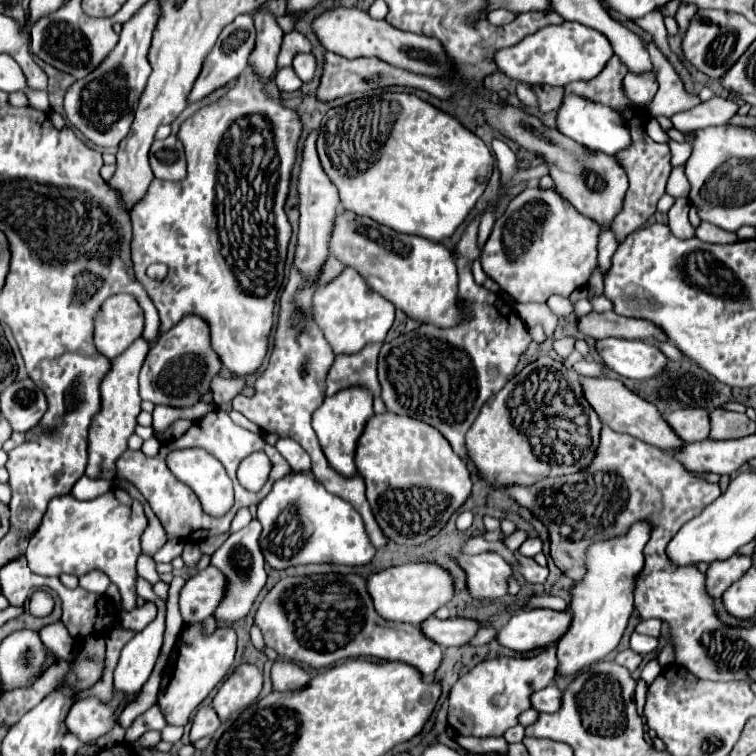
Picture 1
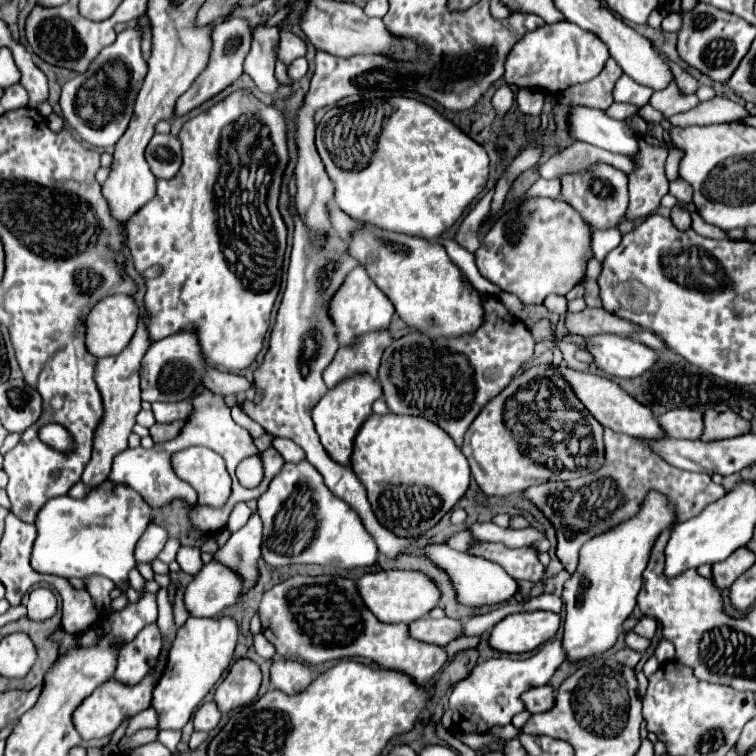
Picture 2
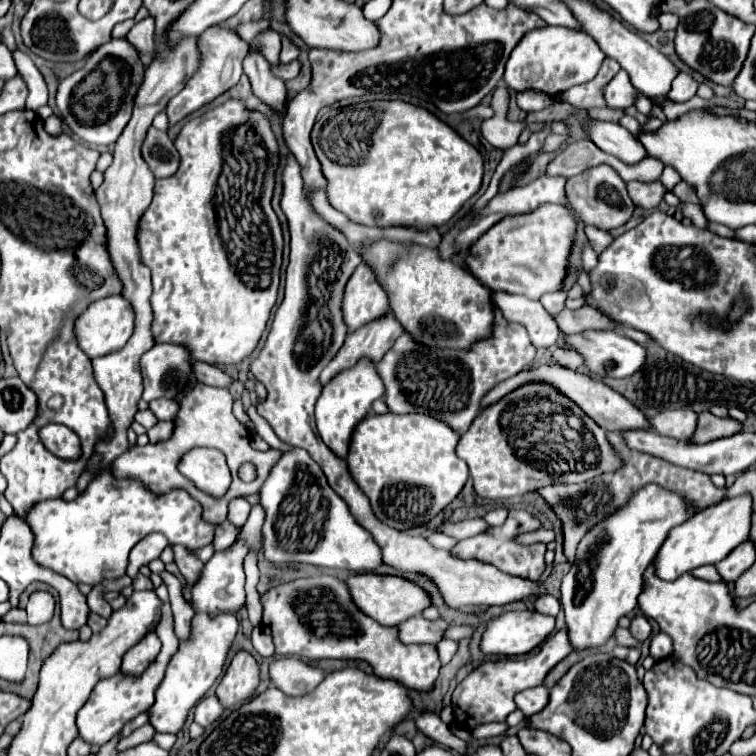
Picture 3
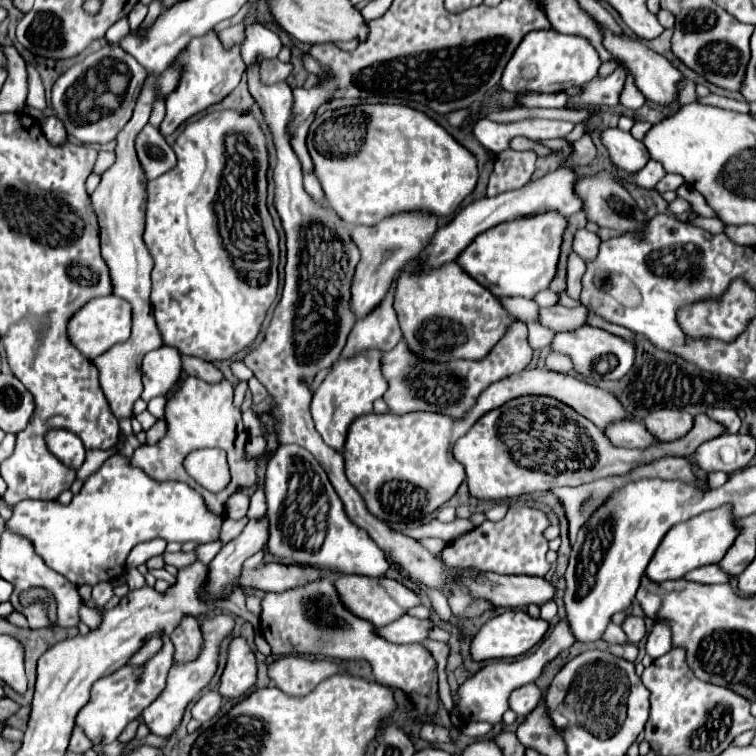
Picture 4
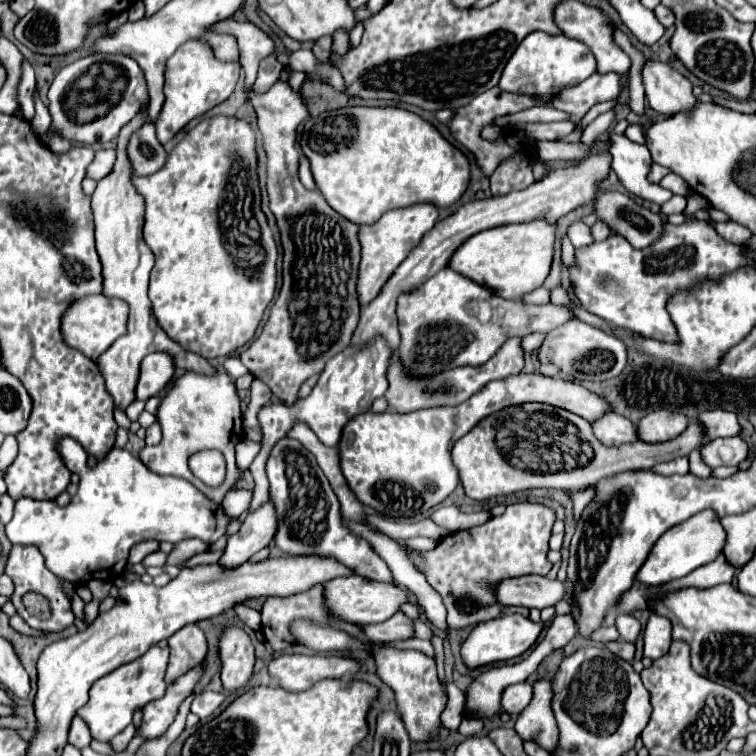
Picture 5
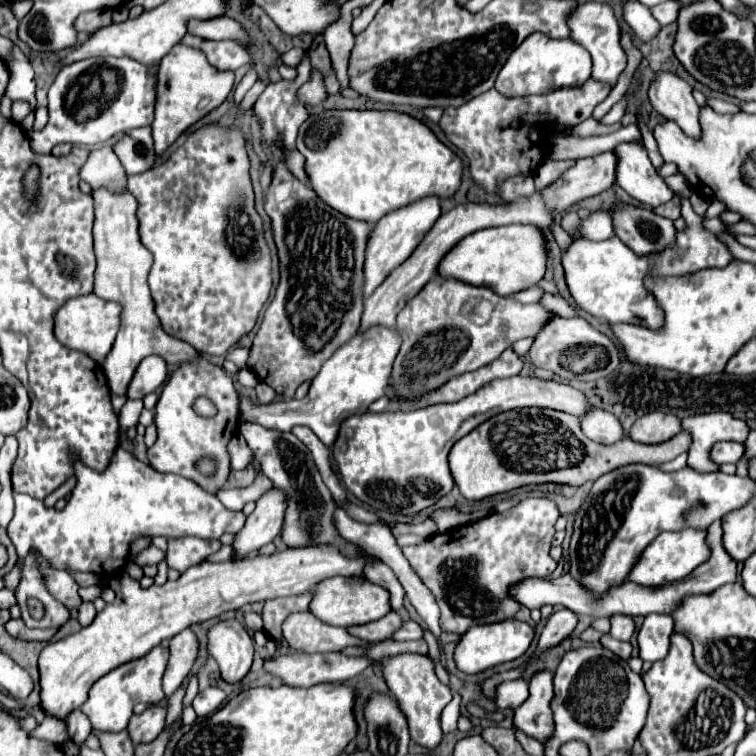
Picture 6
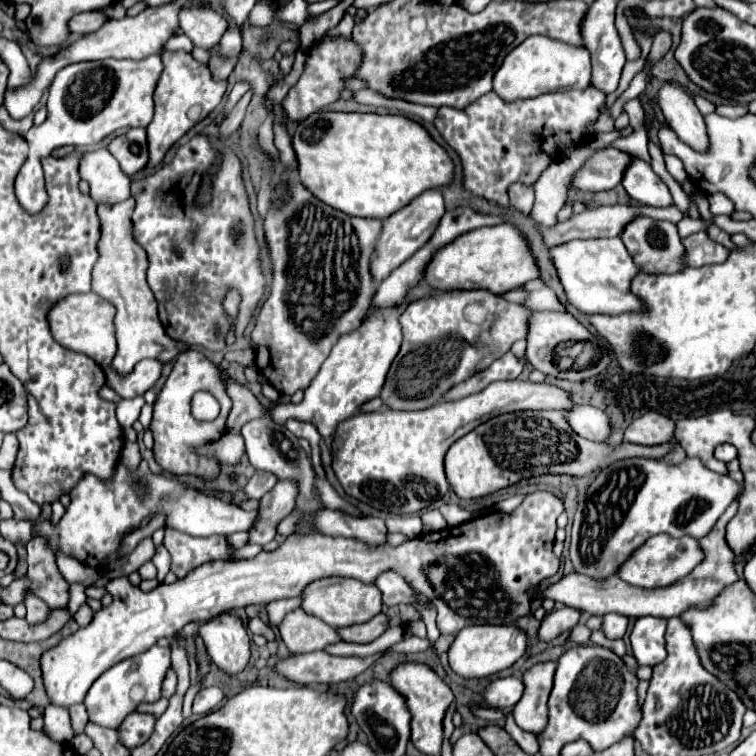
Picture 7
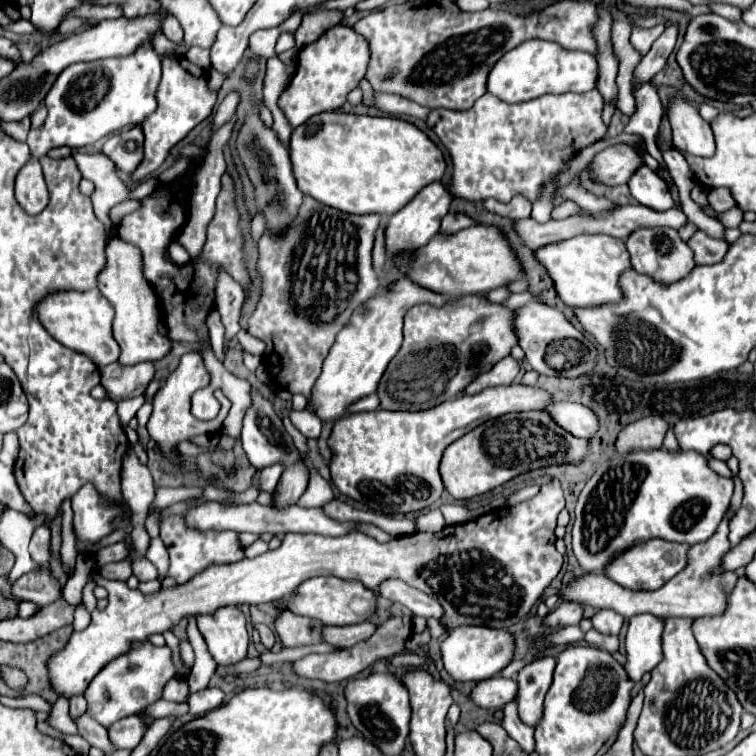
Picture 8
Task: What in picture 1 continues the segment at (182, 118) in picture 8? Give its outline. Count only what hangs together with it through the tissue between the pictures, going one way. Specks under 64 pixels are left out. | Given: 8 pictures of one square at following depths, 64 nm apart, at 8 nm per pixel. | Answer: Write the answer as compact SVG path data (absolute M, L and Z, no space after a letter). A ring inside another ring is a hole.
M240 14L228 26L224 26L216 40L216 46L210 52L210 56L206 58L206 64L204 64L198 80L194 82L194 88L190 90L186 102L188 104L198 102L198 100L206 98L210 92L214 92L214 90L226 86L230 80L238 78L242 74L242 70L248 66L248 56L254 48L254 40L256 40L256 30L254 30L254 22L252 22L250 14Z

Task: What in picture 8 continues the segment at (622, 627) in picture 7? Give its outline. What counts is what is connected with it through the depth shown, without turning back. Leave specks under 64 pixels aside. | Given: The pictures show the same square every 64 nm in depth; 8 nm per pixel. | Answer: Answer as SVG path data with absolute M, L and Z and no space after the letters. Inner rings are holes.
M598 610L590 620L592 620L594 630L602 634L616 634L616 636L624 624L624 618L618 616L614 610Z

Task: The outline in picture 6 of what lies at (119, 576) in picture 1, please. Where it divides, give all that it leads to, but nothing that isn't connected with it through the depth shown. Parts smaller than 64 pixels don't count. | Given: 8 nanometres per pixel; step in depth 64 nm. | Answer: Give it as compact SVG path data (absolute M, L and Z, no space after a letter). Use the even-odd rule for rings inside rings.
M122 448L116 450L110 466L106 472L94 472L92 468L82 468L82 464L74 464L78 468L76 472L76 486L72 490L70 502L62 512L54 508L46 508L40 500L34 500L26 494L14 492L14 518L8 526L8 536L14 542L18 555L16 565L12 570L21 577L25 556L30 548L38 548L52 564L54 568L62 570L80 570L80 572L92 572L102 576L112 576L116 570L120 570L126 562L126 556L130 552L130 542L136 536L166 536L166 538L182 538L182 536L198 536L198 538L220 538L222 534L230 532L236 534L238 528L244 526L246 514L228 510L214 494L202 490L196 482L190 482L188 478L176 476L176 474L162 474L156 472L152 466L136 460Z

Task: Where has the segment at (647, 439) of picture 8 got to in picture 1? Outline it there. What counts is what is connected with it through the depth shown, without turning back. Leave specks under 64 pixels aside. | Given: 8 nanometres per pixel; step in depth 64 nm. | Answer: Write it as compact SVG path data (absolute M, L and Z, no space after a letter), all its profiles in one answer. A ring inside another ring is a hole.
M680 408L666 416L668 426L676 432L676 436L684 442L698 442L708 438L708 410L704 408Z

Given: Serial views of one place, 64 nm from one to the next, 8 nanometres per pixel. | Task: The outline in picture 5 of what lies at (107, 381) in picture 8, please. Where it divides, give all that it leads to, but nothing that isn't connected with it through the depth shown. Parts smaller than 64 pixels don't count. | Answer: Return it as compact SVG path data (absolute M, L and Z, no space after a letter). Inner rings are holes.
M148 354L140 365L140 376L136 382L136 400L148 400L150 396L158 396L168 386L172 376L174 364L170 362L170 354Z

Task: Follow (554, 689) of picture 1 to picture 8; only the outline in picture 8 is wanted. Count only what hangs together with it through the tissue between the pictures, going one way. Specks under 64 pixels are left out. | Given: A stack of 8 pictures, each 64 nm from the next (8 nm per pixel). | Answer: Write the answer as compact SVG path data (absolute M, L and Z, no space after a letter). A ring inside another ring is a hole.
M492 676L488 680L478 682L472 688L470 698L480 708L496 710L496 708L502 708L506 702L510 702L518 694L516 686L518 686L516 680L508 680L508 678L502 678L502 676Z

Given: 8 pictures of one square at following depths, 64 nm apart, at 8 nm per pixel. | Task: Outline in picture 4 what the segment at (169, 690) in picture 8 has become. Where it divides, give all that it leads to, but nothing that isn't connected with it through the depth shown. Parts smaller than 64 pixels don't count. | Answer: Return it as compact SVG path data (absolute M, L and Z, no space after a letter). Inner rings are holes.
M194 618L182 620L182 624L176 628L170 640L174 644L174 664L192 662L202 652L204 646L202 630Z

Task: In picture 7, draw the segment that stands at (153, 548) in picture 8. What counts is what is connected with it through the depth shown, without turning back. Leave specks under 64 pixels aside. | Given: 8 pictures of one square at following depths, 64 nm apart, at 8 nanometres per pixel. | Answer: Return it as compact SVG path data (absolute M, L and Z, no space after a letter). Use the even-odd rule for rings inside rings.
M156 546L156 554L152 556L152 562L157 568L157 580L161 584L168 572L170 572L170 554L164 546Z

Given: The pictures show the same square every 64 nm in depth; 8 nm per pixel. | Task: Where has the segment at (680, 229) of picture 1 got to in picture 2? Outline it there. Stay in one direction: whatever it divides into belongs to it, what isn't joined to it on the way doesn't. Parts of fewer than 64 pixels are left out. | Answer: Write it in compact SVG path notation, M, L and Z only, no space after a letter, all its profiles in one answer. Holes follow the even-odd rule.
M678 204L678 206L672 210L670 218L678 224L678 228L690 228L690 214L688 214L688 210L684 208L684 204Z

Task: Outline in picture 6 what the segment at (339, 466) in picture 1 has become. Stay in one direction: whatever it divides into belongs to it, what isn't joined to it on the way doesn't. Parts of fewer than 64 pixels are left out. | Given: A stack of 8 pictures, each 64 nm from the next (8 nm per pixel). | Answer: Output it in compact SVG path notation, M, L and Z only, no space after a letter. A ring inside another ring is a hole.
M372 326L366 332L358 332L322 364L322 370L310 382L306 398L258 404L252 402L252 398L248 396L238 394L238 422L240 424L258 422L266 428L274 428L280 432L288 432L292 426L304 424L312 428L326 446L332 446L344 418L366 412L368 404L384 396L392 372L392 362L398 350L400 350L400 334L396 332L396 328Z

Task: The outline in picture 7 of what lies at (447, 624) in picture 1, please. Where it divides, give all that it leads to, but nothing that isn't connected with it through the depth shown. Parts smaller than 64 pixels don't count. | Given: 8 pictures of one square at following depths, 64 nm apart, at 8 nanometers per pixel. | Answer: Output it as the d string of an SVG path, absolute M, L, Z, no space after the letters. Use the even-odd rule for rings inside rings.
M384 614L374 616L372 620L364 622L364 624L356 624L356 626L346 626L346 628L338 628L338 636L342 642L356 642L356 644L368 644L372 640L376 640L384 630L388 628L388 618Z

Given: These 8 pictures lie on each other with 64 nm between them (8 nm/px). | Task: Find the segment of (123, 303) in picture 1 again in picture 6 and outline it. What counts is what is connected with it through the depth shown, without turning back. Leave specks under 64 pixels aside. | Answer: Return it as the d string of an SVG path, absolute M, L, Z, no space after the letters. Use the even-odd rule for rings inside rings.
M94 294L70 298L56 314L54 314L54 334L60 344L72 350L82 350L98 364L104 362L106 354L110 352L120 320L120 306L114 302L104 302Z

